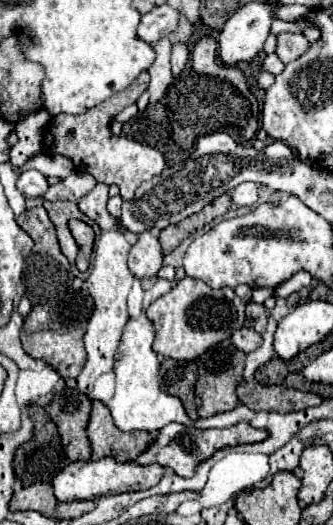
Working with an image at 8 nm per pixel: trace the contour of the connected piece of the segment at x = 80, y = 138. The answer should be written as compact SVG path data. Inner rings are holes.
M142 72L128 88L116 92L114 96L110 96L108 100L104 100L102 104L90 108L88 112L84 114L56 114L50 122L50 128L44 136L44 148L48 154L52 156L66 156L74 162L74 168L78 172L88 172L94 176L96 182L102 182L102 184L116 184L120 188L120 196L124 200L130 200L130 196L134 196L134 190L150 180L152 176L160 176L162 170L166 168L166 162L164 162L164 156L148 146L148 144L140 144L136 140L130 140L130 138L120 138L120 136L114 136L112 130L110 130L110 122L114 120L114 116L118 112L122 112L126 106L134 104L140 94L148 88L148 82L150 82L150 76L148 72Z

